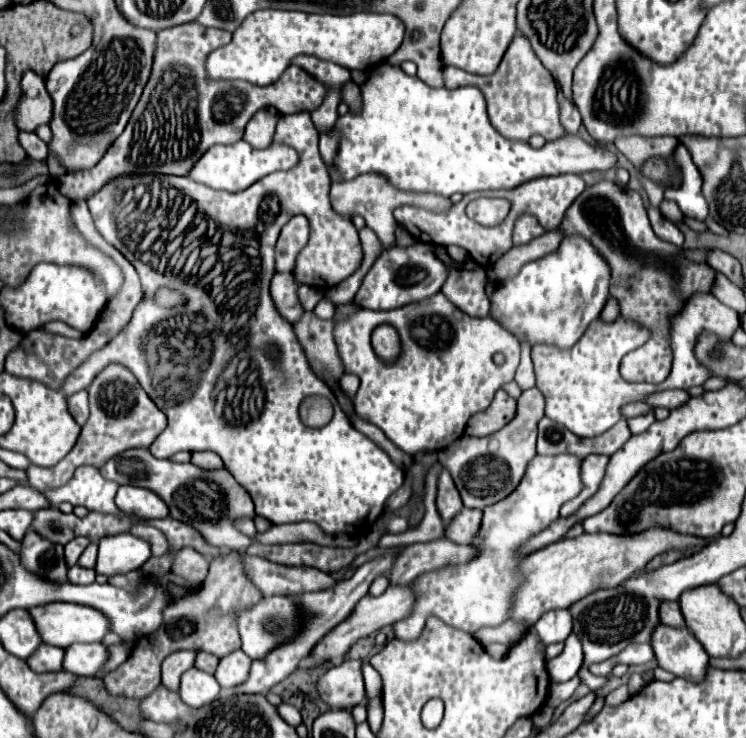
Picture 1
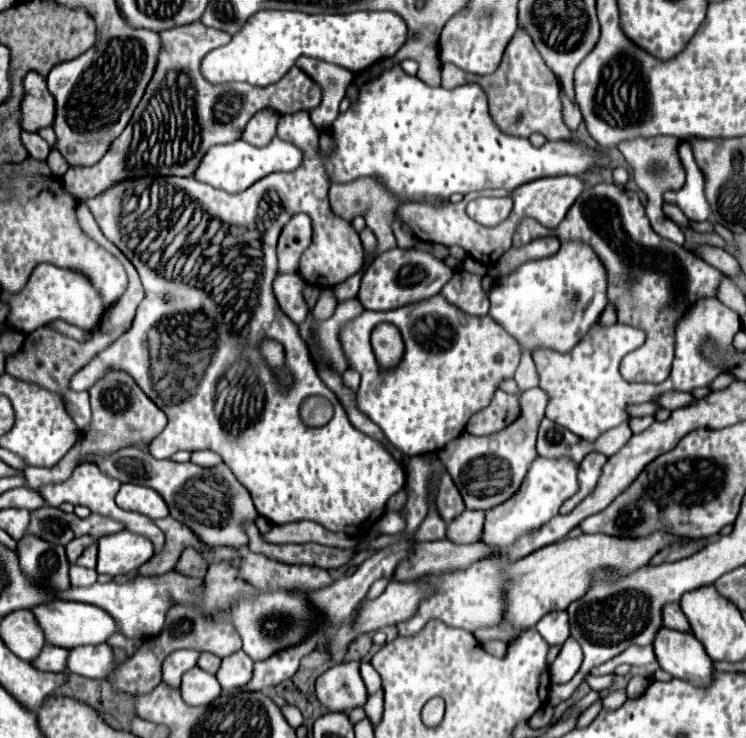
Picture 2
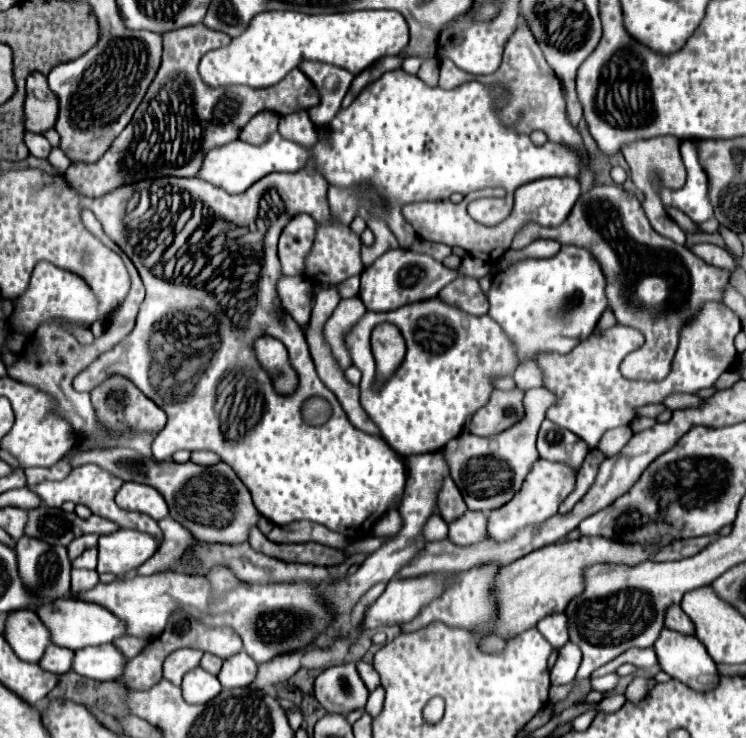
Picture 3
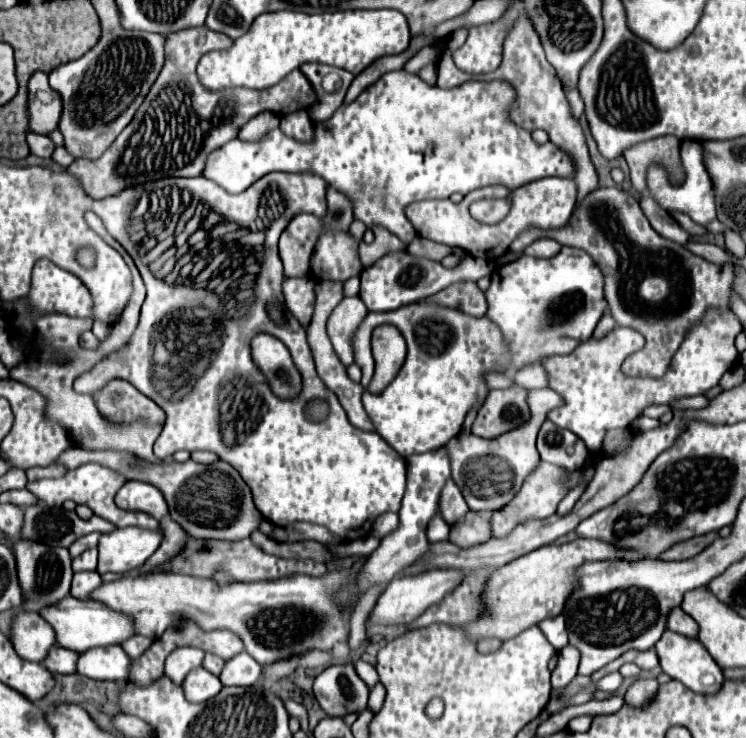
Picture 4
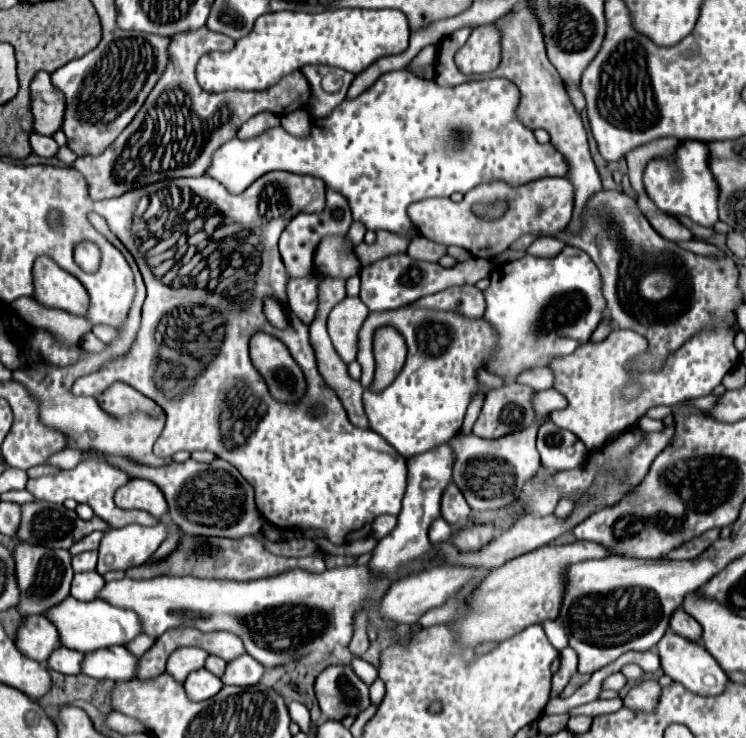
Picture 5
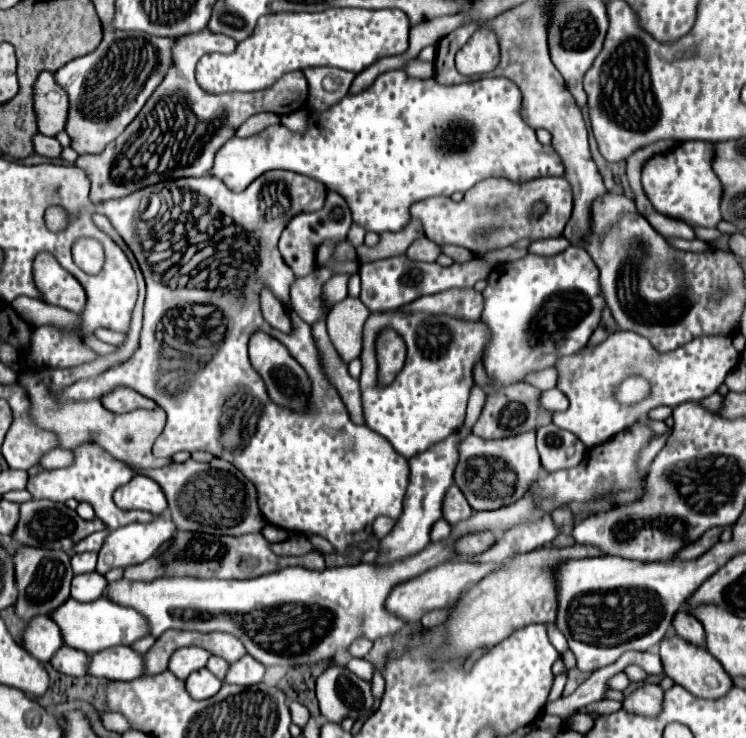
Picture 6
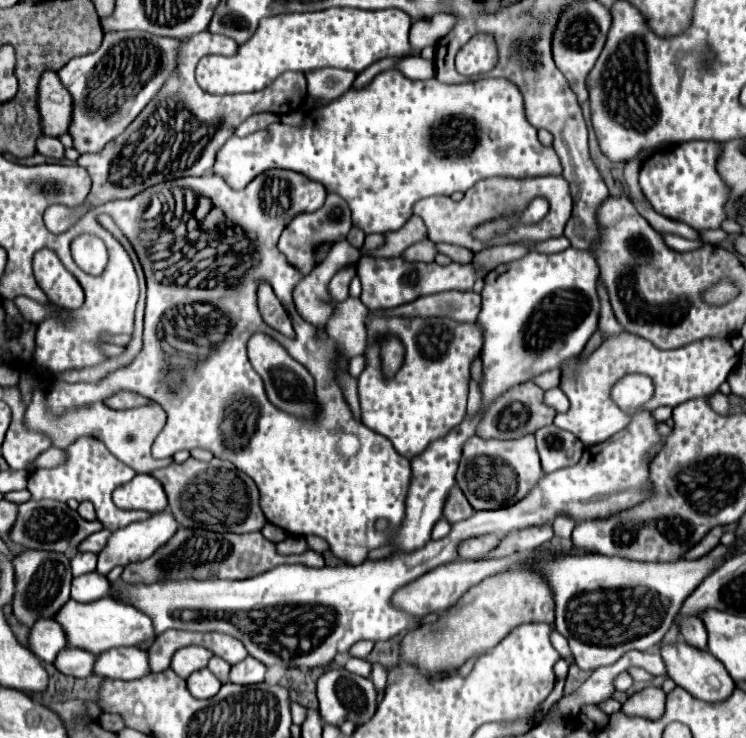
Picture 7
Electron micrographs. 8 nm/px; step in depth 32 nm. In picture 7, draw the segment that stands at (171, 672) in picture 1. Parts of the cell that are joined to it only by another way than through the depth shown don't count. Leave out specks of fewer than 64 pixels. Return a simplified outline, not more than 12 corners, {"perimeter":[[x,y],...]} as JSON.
{"perimeter":[[186,646],[172,656],[180,678],[202,670],[214,654],[202,646]]}

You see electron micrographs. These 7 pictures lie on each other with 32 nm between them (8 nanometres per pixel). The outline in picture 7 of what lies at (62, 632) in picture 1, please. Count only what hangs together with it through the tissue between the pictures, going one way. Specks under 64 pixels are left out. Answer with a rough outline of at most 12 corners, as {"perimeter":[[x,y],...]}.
{"perimeter":[[100,598],[56,614],[68,646],[102,654],[156,638],[148,614]]}

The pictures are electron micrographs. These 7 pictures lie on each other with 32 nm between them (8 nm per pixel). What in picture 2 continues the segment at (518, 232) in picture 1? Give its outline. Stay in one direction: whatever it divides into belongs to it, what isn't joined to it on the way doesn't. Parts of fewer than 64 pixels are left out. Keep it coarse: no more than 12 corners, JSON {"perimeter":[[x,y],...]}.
{"perimeter":[[586,188],[544,236],[588,244],[618,322],[646,332],[630,382],[666,380],[678,322],[726,274],[658,236],[638,194]]}

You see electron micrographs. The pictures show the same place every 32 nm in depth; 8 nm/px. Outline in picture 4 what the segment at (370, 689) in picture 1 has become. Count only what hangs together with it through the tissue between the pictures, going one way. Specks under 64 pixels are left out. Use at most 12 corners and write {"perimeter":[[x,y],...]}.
{"perimeter":[[356,660],[356,674],[372,688],[378,672],[372,664]]}

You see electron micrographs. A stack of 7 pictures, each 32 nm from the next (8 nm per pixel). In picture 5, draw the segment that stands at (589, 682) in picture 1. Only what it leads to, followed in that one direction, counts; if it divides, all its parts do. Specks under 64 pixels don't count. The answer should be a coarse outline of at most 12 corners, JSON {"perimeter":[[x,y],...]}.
{"perimeter":[[622,672],[604,680],[604,690],[622,690],[626,676]]}

